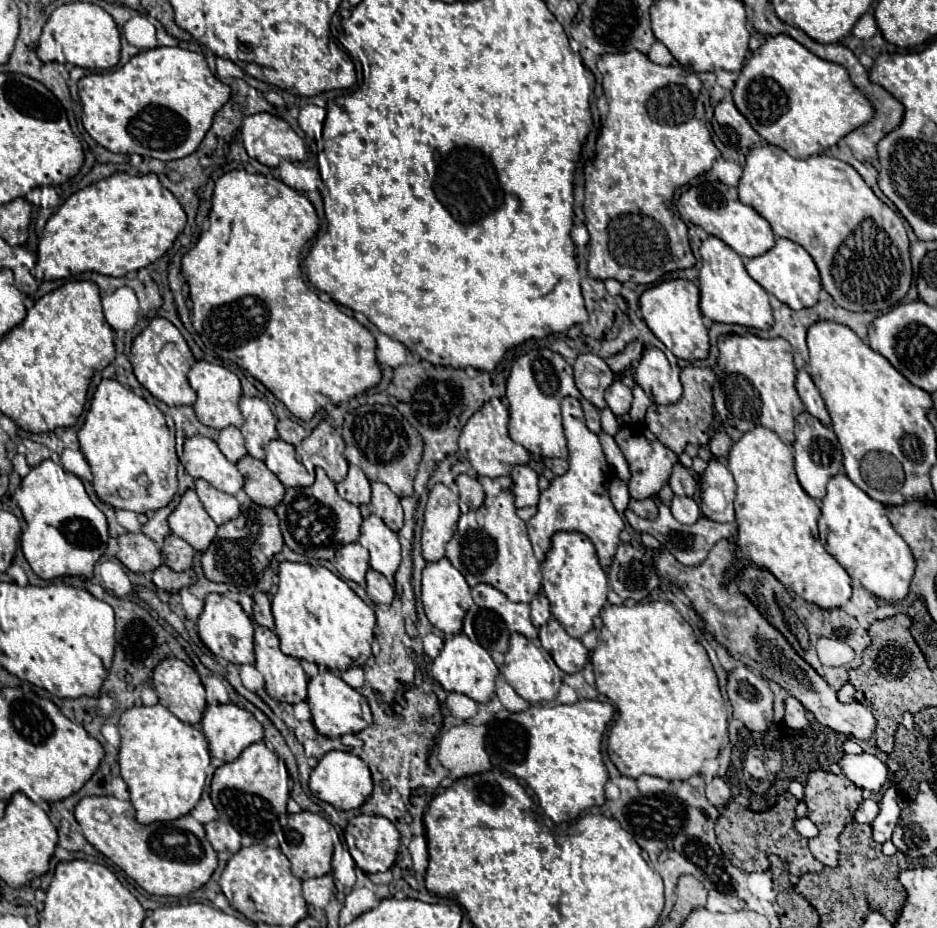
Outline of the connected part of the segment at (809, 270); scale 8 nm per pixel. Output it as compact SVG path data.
M777 239L775 247L769 249L767 253L753 257L753 259L743 259L747 273L771 295L775 295L781 303L789 305L791 309L805 309L813 307L817 301L817 295L821 291L821 277L819 271L811 259L811 255L797 243L789 239Z

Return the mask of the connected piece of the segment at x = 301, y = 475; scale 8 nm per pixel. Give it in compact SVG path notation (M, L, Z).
M275 439L267 445L265 453L265 465L279 477L285 487L307 487L313 483L313 477L307 473L305 465L297 461L293 445Z

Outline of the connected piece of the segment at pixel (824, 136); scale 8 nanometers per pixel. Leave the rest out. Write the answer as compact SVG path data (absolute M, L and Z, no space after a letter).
M775 35L769 37L767 43L763 43L753 55L747 59L735 89L733 89L733 101L737 109L755 125L755 131L773 145L779 145L795 159L807 159L819 149L833 147L839 139L843 139L847 133L863 127L869 123L875 115L875 109L871 101L851 83L849 73L843 65L825 61L817 55L813 55L809 49L805 49L801 43L797 43L789 35Z

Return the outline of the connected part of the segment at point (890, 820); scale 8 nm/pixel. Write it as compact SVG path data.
M891 785L883 791L883 797L881 797L881 811L879 815L875 817L875 821L871 823L873 827L873 839L877 843L885 843L891 839L891 833L899 821L899 803L897 803L897 789Z

